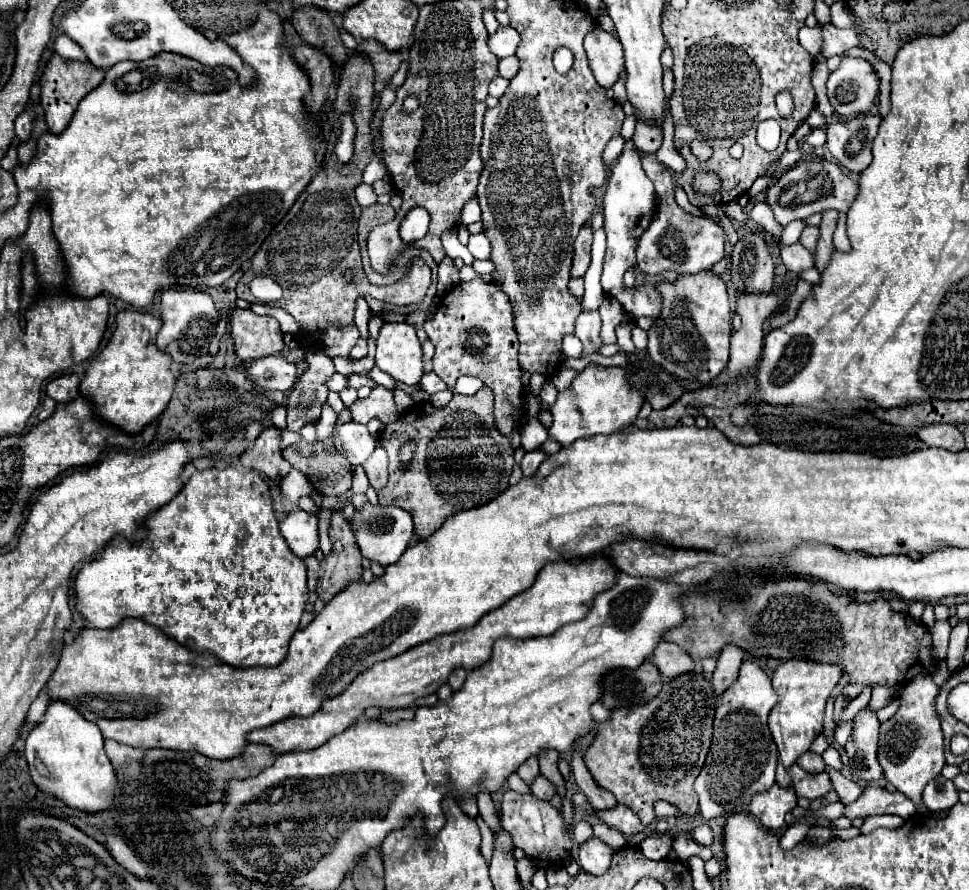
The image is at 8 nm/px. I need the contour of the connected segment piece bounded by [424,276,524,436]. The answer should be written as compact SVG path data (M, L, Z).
M476 276L470 282L456 284L440 302L432 320L424 322L424 330L434 344L434 372L452 388L454 382L468 374L480 378L494 392L494 420L500 432L512 434L512 424L522 416L522 384L518 364L518 336L508 296L500 292L500 284L486 282Z

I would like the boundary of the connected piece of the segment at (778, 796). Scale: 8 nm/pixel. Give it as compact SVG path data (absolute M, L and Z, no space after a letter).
M774 784L768 792L760 792L752 796L750 812L764 824L764 828L778 830L784 826L784 816L796 808L798 796L790 788L780 788Z

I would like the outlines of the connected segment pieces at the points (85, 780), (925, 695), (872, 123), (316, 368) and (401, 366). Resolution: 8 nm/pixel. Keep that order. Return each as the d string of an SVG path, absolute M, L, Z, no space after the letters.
M52 700L48 704L44 720L38 722L26 738L24 754L30 766L30 776L42 792L54 794L70 808L84 812L100 812L110 808L116 776L104 752L102 732L94 722L84 720L72 704L64 700Z
M916 676L912 678L900 696L900 710L880 726L880 744L878 744L878 762L884 770L884 778L896 786L902 794L906 794L914 804L920 804L924 786L940 774L944 762L944 736L940 728L940 720L934 710L934 698L938 694L938 686L932 678Z
M880 114L858 116L850 122L832 122L826 128L826 148L840 166L858 174L872 162L872 142L880 120Z
M324 350L306 354L308 370L298 376L296 384L288 390L288 430L300 432L308 422L320 418L322 406L327 402L329 389L326 384L334 374L332 358Z
M386 322L378 334L376 366L404 384L418 384L422 378L422 346L416 330L406 322Z

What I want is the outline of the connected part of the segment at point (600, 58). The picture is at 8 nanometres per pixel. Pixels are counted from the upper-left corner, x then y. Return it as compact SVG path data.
M598 26L592 28L592 32L588 32L584 38L584 48L598 84L602 88L612 88L624 68L624 52L620 40Z

